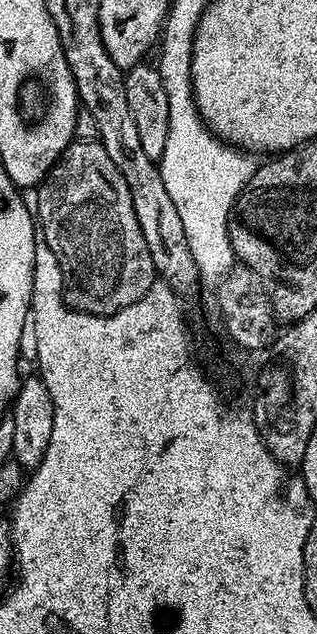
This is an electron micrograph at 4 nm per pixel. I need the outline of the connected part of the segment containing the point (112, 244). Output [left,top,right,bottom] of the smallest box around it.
[36,141,156,317]

